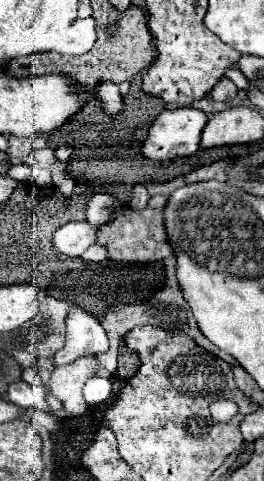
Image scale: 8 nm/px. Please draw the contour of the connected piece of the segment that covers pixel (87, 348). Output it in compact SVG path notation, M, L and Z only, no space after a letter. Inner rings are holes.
M72 306L66 316L66 338L68 344L64 346L64 354L68 362L76 360L84 354L100 354L108 350L108 336L100 322L82 310L80 306Z

